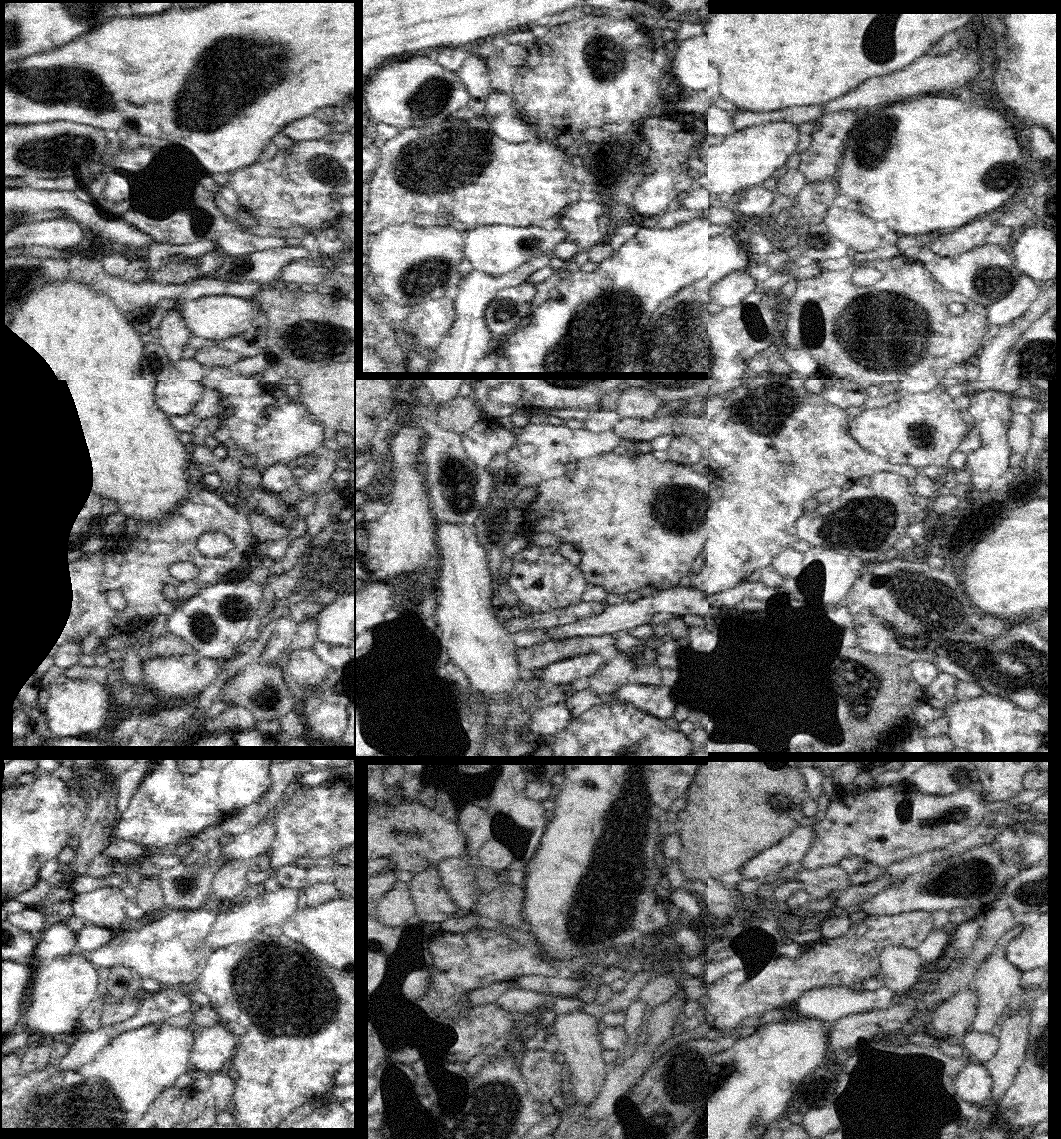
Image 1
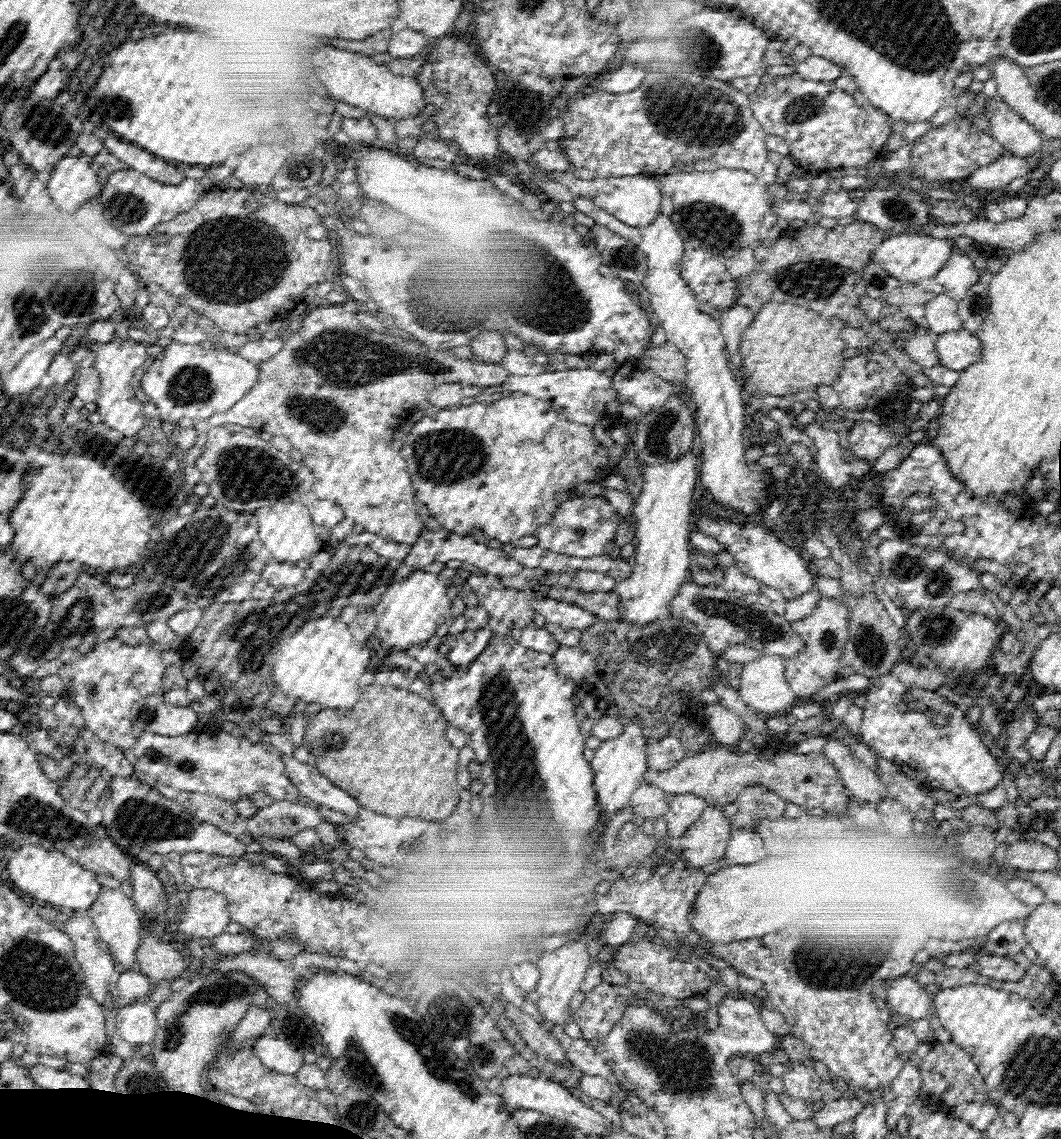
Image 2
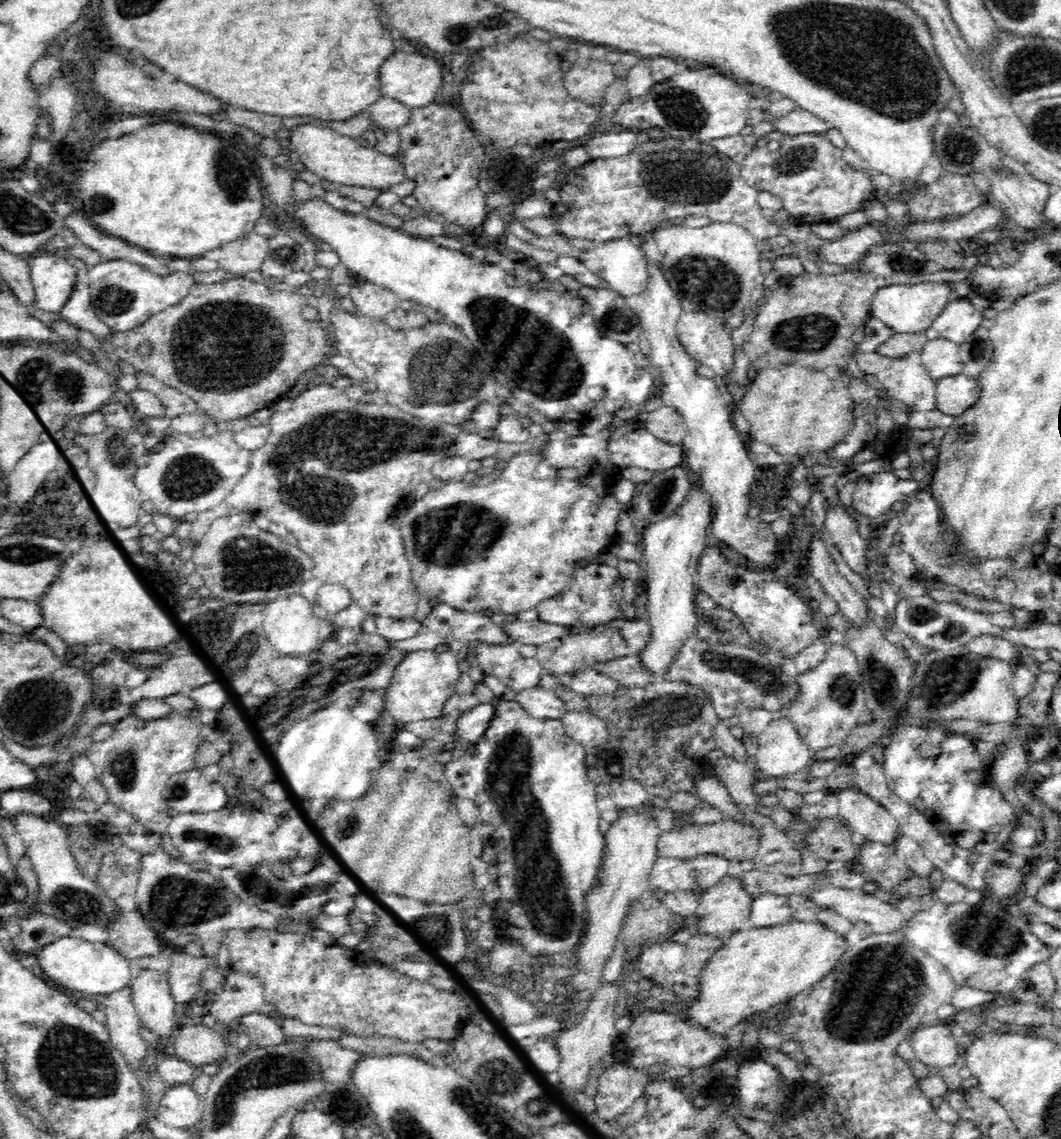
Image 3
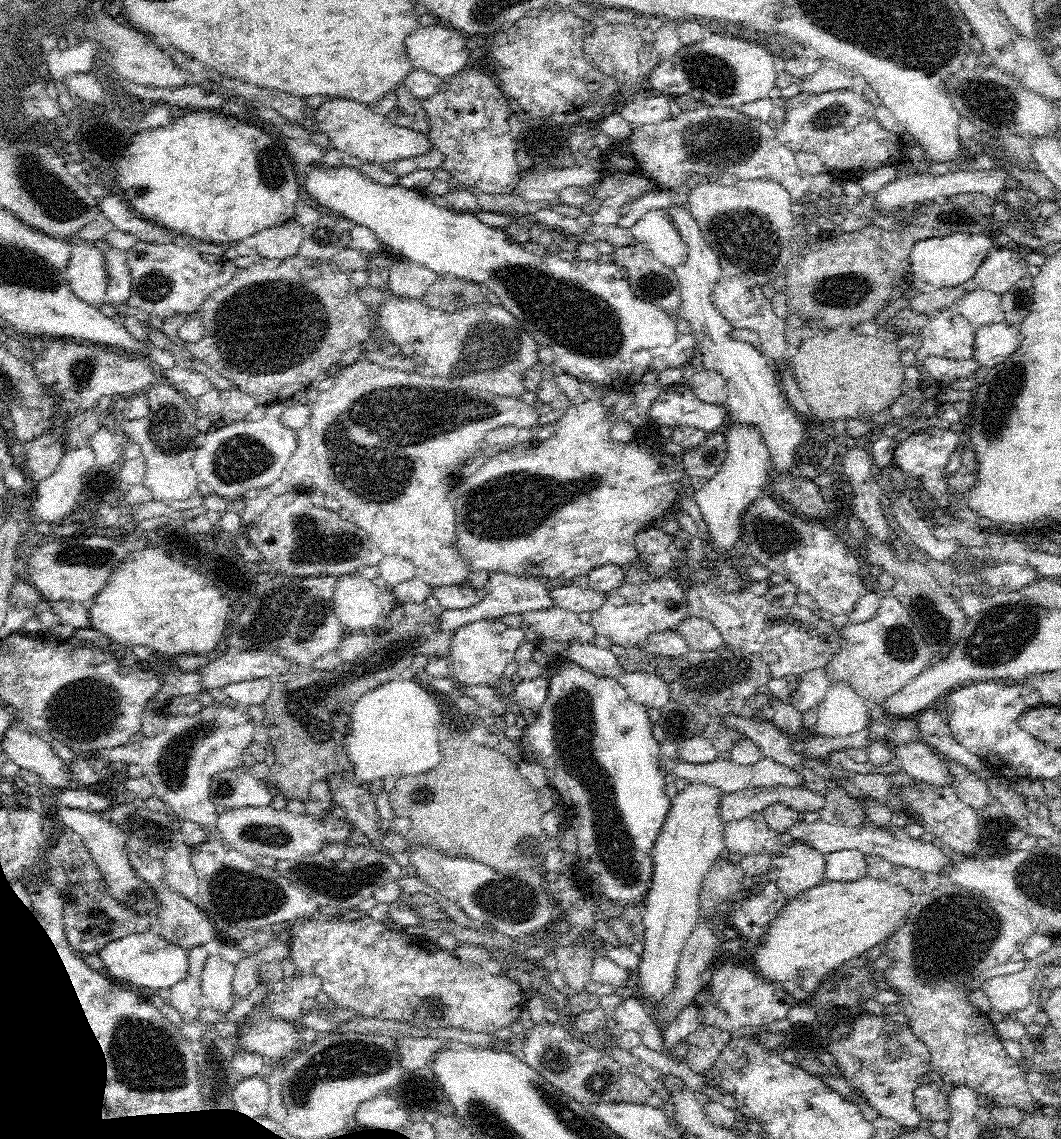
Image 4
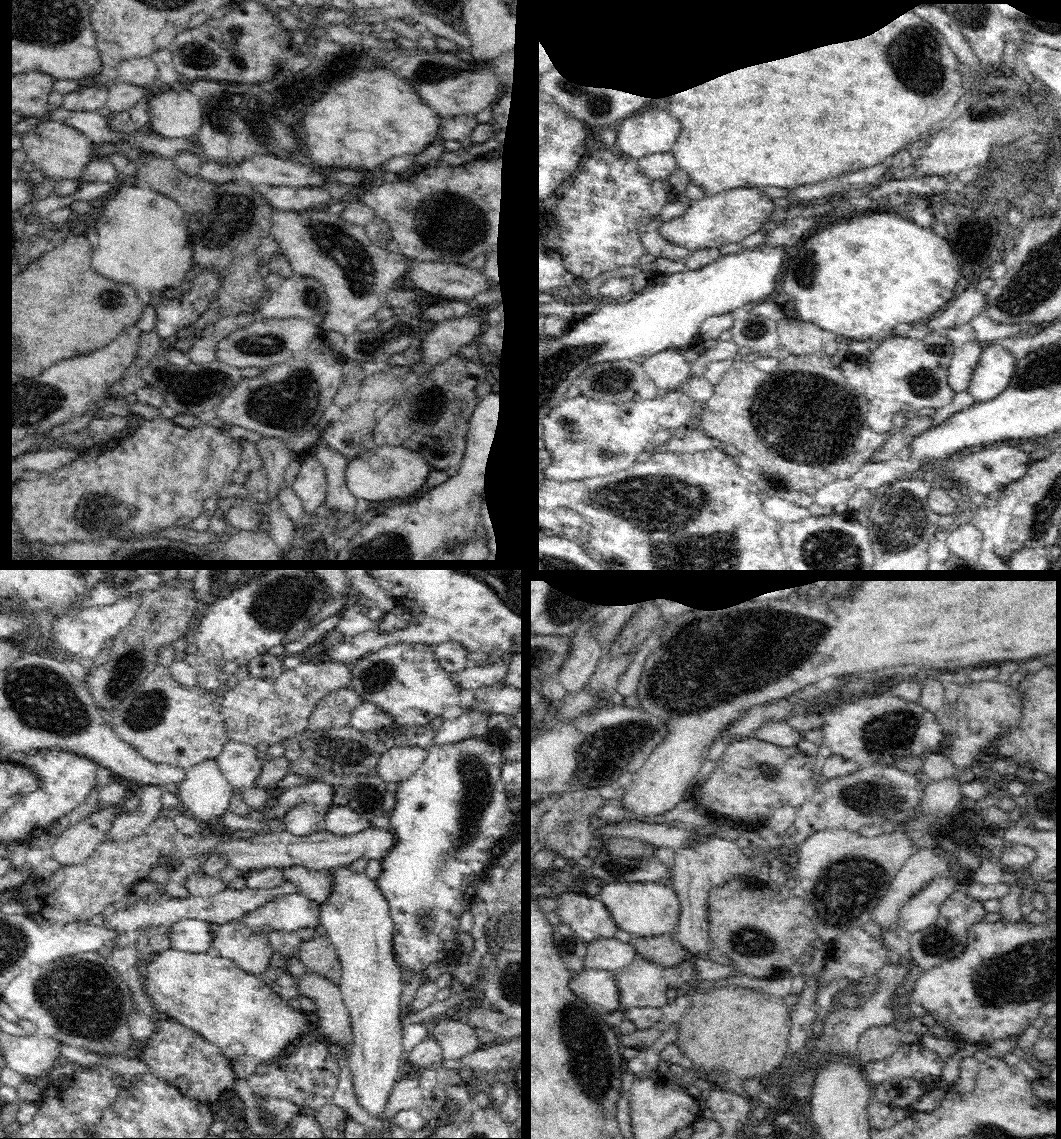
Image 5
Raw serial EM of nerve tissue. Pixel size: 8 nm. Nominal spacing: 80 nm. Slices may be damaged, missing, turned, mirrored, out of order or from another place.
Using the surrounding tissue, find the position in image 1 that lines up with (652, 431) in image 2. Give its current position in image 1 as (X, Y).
(475, 486)

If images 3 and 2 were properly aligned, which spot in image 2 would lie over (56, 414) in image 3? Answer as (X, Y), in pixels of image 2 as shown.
(60, 318)

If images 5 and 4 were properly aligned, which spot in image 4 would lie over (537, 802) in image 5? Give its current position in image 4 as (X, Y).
(1057, 157)

